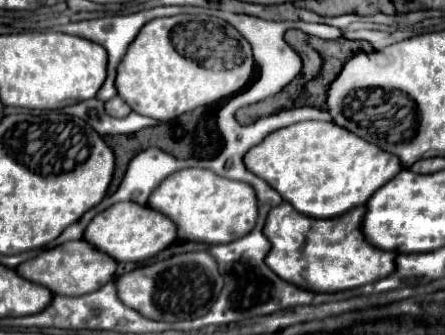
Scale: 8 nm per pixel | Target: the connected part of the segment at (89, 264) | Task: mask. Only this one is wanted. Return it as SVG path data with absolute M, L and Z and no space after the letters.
M67 241L63 245L57 245L53 249L41 251L37 257L21 263L17 267L17 273L37 285L43 285L49 289L53 295L65 295L65 297L77 297L85 295L89 291L97 291L97 287L103 287L115 277L117 271L117 261L87 241Z

